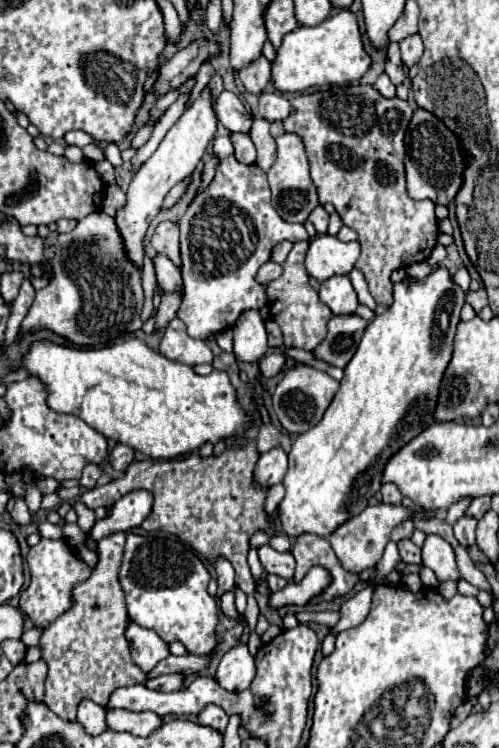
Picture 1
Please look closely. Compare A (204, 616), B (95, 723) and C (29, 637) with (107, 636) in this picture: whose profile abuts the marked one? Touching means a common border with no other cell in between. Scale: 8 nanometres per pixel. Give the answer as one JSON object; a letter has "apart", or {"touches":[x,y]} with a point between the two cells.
{"A":{"touches":[120,581]},"B":{"touches":[90,700]},"C":{"touches":[41,636]}}

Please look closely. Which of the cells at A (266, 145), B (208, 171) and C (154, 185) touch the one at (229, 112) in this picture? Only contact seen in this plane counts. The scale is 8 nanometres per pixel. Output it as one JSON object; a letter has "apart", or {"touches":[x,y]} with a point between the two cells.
{"A":{"touches":[250,125]},"B":"apart","C":{"touches":[214,111]}}

